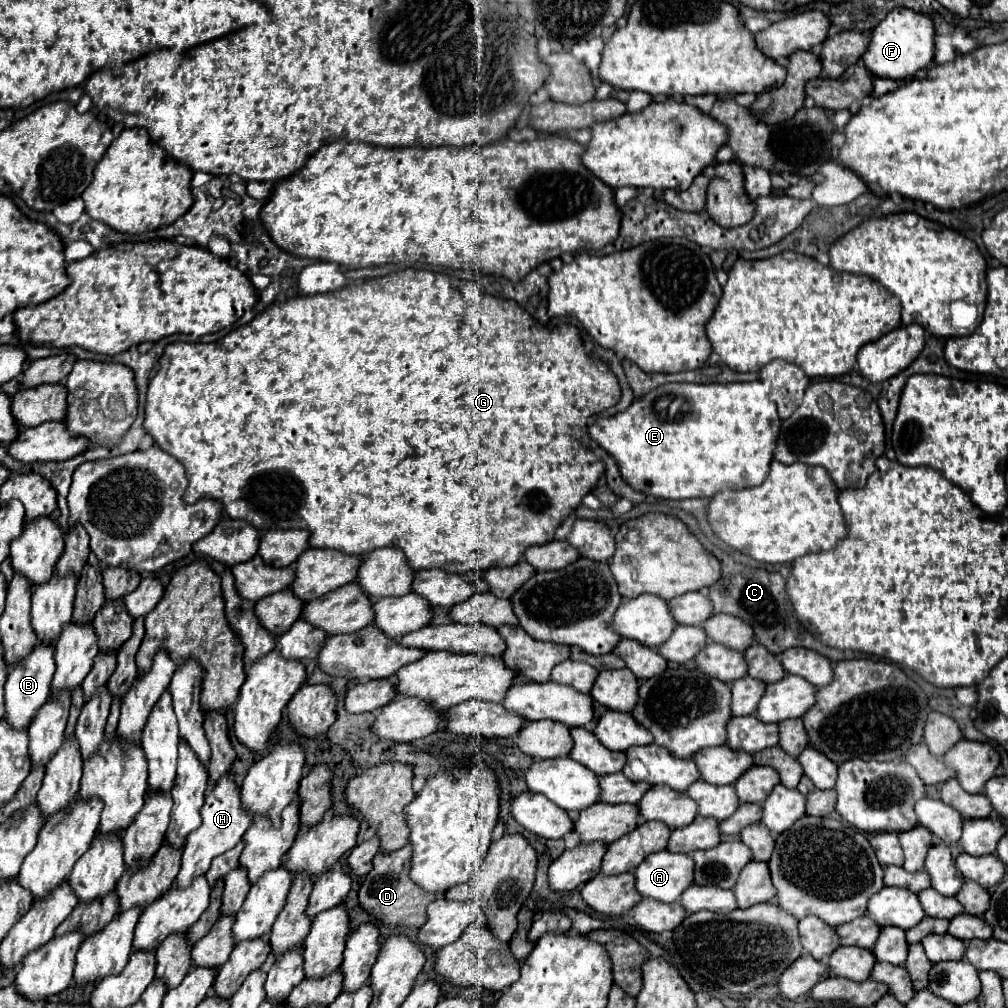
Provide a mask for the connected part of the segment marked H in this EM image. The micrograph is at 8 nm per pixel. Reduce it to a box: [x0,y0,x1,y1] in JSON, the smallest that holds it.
[176,772,252,888]

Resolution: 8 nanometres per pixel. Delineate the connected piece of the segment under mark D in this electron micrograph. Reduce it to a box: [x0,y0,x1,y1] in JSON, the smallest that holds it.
[360,844,444,928]

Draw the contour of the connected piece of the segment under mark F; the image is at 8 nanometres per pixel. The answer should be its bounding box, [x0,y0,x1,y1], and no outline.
[862,8,934,80]

